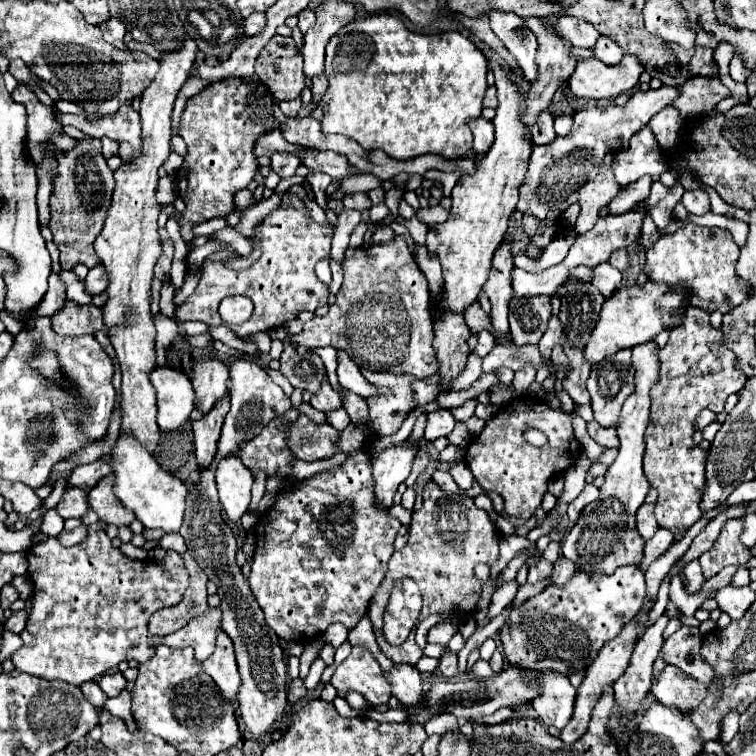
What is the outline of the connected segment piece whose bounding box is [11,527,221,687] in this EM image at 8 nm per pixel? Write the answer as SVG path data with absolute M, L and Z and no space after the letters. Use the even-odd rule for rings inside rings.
M91 527L89 537L75 547L63 547L57 539L47 539L45 543L31 545L27 551L27 561L29 561L29 577L35 583L33 613L29 615L27 631L35 637L35 645L33 647L23 645L11 655L11 661L19 671L49 681L59 679L75 687L81 687L87 681L99 679L109 667L117 667L121 661L135 659L137 663L143 663L153 655L153 649L157 645L193 647L195 657L199 661L205 661L215 649L215 637L217 631L221 629L219 607L207 607L203 615L193 617L183 629L165 637L155 637L147 629L147 621L155 611L159 611L161 607L173 607L181 603L185 595L189 575L183 567L181 555L175 551L169 551L167 561L163 565L157 565L153 561L135 561L125 557L117 547L113 547L111 539L105 535L103 529Z

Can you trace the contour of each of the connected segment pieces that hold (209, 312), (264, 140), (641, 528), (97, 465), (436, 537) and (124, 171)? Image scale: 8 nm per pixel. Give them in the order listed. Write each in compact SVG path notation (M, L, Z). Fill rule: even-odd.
M283 195L281 205L271 211L249 237L253 243L261 245L261 257L247 269L235 271L231 261L237 257L231 249L217 249L201 265L201 279L193 295L179 307L175 307L177 321L201 321L209 327L221 325L217 307L223 297L229 295L249 295L255 309L247 323L227 325L237 337L245 337L257 331L269 331L273 327L285 325L297 317L299 311L315 311L329 299L329 289L315 275L315 263L331 257L333 227L323 227L315 223L305 209L305 203L297 195Z
M273 129L273 131L269 131L267 135L261 135L259 139L257 139L259 143L255 145L255 155L257 157L261 157L261 155L267 155L267 157L271 157L273 153L293 153L293 155L301 155L301 151L305 149L305 147L301 147L301 145L293 145L293 143L287 143L285 141L285 137L283 137L283 133L279 131L279 129Z
M643 503L637 511L637 531L641 533L641 537L647 541L655 535L655 531L659 529L655 515L653 515L653 503Z
M97 459L93 463L87 463L87 465L79 465L73 475L69 477L69 485L73 487L85 487L85 491L91 491L91 487L97 485L97 481L105 475L111 473L111 463L103 461L103 459Z
M431 481L423 491L423 507L413 513L409 525L409 541L401 551L393 553L389 561L389 571L369 605L369 617L381 651L395 663L415 665L423 657L421 647L413 639L413 633L405 643L397 647L389 645L384 638L382 628L385 607L389 603L389 595L397 581L409 577L419 585L423 597L423 611L419 619L425 619L429 615L439 615L449 619L455 617L457 621L467 619L477 609L481 597L481 583L475 577L473 569L477 563L485 563L491 567L499 559L499 541L501 541L501 531L489 519L487 511L477 509L473 499L465 495L443 493Z
M185 37L175 51L161 51L159 73L151 81L151 85L141 95L141 125L143 125L143 153L135 163L123 163L115 171L115 189L113 203L105 221L101 235L95 239L95 253L101 257L101 263L109 275L109 285L105 289L107 303L103 305L103 321L109 329L109 339L115 347L117 361L123 373L121 387L121 431L131 433L137 441L141 441L147 451L155 451L161 431L157 427L155 415L155 387L149 381L149 373L155 369L155 327L153 315L149 309L151 299L151 281L153 267L157 257L161 255L159 235L157 235L157 217L159 205L155 201L157 189L157 169L169 155L169 139L171 139L171 109L175 97L183 83L189 77L189 71L195 63L197 45L193 39Z

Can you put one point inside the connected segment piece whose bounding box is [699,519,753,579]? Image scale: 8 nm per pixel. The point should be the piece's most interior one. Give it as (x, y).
(728, 550)

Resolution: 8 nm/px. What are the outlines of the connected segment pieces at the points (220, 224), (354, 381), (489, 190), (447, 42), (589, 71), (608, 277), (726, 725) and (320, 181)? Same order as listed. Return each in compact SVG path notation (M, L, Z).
M223 217L209 219L209 221L199 223L197 227L193 227L193 235L195 235L195 237L199 237L199 235L209 235L209 233L213 233L213 231L217 231L217 229L223 229L225 225L227 225L227 221L225 221Z
M339 351L339 367L337 367L337 377L339 377L339 383L349 389L351 393L357 393L361 397L369 397L369 395L381 395L381 389L379 387L373 387L373 383L369 383L359 367L353 363L353 359L345 353L345 351Z
M487 57L489 65L495 75L497 87L497 115L493 119L495 125L495 141L491 149L477 159L475 173L463 175L455 189L453 189L453 207L451 215L445 223L435 225L427 233L429 251L437 253L443 267L445 277L445 307L455 313L463 313L463 309L473 303L487 281L491 259L495 249L501 245L503 235L507 231L507 219L513 215L517 199L519 199L519 185L527 173L529 157L531 157L531 143L527 137L527 127L521 123L521 89L515 81L507 77L507 71L499 65L497 59Z
M371 15L345 25L331 37L325 75L329 89L323 97L327 103L327 115L321 119L323 133L341 133L355 139L363 149L383 149L393 159L411 159L425 153L457 159L471 151L473 135L467 121L481 117L481 103L489 87L487 59L459 31L423 35L409 31L399 17Z
M625 55L615 67L605 65L599 59L581 59L575 73L569 77L569 91L575 97L585 99L611 99L631 91L641 73L643 65L633 55Z
M599 263L593 269L593 281L591 281L605 297L611 297L617 287L621 285L621 271L617 271L611 263Z
M729 713L723 719L723 723L721 723L721 737L719 737L719 741L729 743L737 735L737 731L739 731L739 713Z
M312 172L306 177L306 180L311 185L317 204L323 210L327 210L326 189L332 182L332 178L321 172Z

